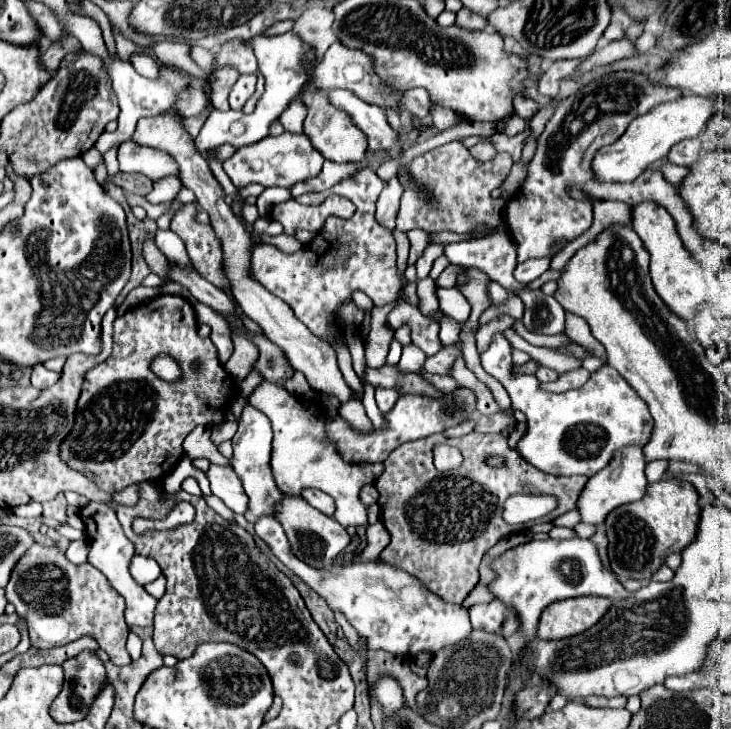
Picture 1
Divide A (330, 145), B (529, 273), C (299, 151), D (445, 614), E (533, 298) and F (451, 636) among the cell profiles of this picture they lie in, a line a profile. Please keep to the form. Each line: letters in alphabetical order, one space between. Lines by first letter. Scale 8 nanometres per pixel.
A
B
C
D F
E

